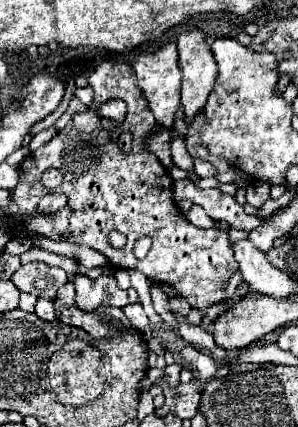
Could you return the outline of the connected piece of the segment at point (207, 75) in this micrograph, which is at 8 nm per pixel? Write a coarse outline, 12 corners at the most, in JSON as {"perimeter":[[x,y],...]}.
{"perimeter":[[205,32],[181,34],[181,106],[187,124],[205,106],[217,64]]}

